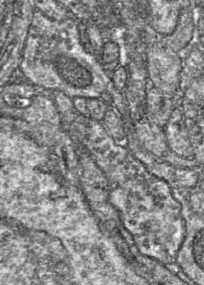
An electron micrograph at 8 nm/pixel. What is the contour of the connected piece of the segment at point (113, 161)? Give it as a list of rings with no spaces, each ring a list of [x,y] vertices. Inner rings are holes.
[[[79,114],[70,124],[69,133],[81,145],[80,147],[85,148],[92,155],[96,164],[106,174],[110,185],[110,202],[118,209],[123,225],[131,233],[139,252],[163,265],[176,263],[177,253],[185,235],[185,225],[181,216],[181,205],[173,197],[168,183],[151,174],[124,143],[116,142],[107,132],[102,121]]]

